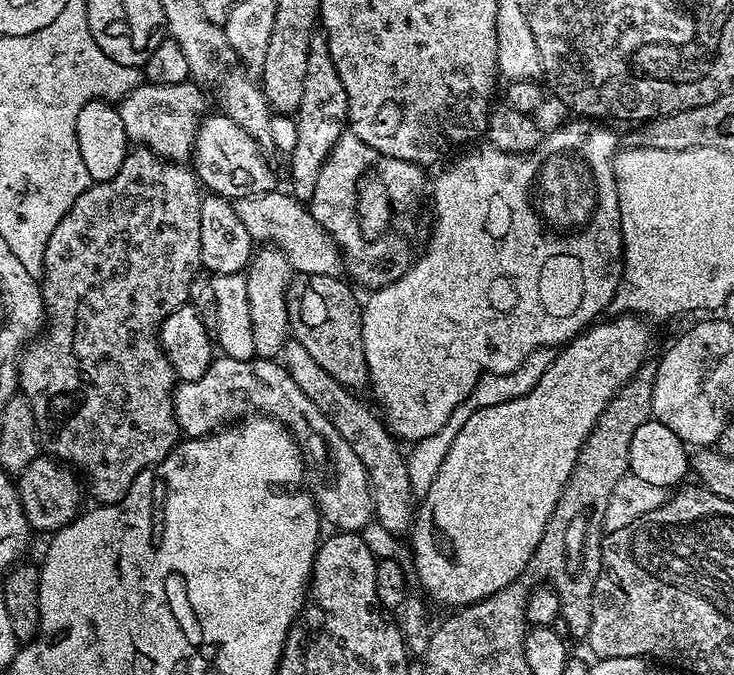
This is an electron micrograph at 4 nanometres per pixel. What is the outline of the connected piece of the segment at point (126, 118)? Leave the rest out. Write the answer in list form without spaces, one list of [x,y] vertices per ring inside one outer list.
[[[195,82],[140,83],[118,104],[129,141],[133,145],[150,149],[155,156],[160,156],[163,160],[187,161],[193,155],[196,146],[197,127],[202,117],[209,111],[208,100],[204,94],[205,89]]]

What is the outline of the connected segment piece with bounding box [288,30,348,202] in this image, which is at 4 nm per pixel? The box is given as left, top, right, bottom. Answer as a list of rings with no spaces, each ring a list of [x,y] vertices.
[[[320,30],[313,31],[312,37],[310,38],[310,50],[308,52],[308,57],[306,58],[306,79],[302,86],[302,102],[297,106],[294,117],[298,128],[298,142],[295,143],[294,150],[290,155],[290,161],[292,161],[292,165],[288,168],[289,174],[292,175],[292,188],[290,187],[290,192],[297,200],[301,202],[308,202],[311,201],[312,195],[314,194],[314,186],[318,182],[318,174],[322,174],[322,166],[330,158],[330,154],[334,150],[334,146],[338,142],[338,138],[344,135],[346,125],[348,124],[348,99],[346,98],[346,86],[342,86],[342,78],[338,78],[338,70],[334,70],[334,58],[330,58],[328,39],[324,36],[323,31]]]

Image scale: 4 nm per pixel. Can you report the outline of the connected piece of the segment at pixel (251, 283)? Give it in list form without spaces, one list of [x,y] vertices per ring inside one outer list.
[[[275,246],[257,249],[249,262],[245,276],[250,301],[250,318],[253,323],[254,348],[257,359],[275,359],[290,336],[288,286],[294,273],[288,257]]]

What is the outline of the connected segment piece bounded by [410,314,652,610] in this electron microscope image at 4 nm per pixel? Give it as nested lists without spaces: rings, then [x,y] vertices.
[[[620,314],[616,320],[604,320],[593,323],[584,329],[578,336],[573,336],[553,355],[548,369],[538,378],[538,382],[529,392],[522,394],[513,400],[498,402],[497,404],[486,404],[469,411],[466,422],[462,430],[450,442],[450,450],[446,454],[442,466],[438,466],[438,474],[434,478],[430,490],[419,501],[414,512],[414,519],[410,529],[412,536],[412,560],[416,563],[416,576],[420,579],[420,584],[437,600],[440,604],[449,604],[449,609],[459,610],[466,604],[476,604],[480,600],[485,600],[490,594],[502,590],[506,586],[517,583],[525,575],[530,558],[542,538],[542,530],[546,530],[546,522],[550,522],[550,514],[554,514],[554,506],[558,506],[558,498],[574,470],[574,462],[578,462],[578,454],[586,442],[586,438],[594,430],[602,410],[618,394],[618,390],[626,381],[631,380],[636,375],[648,359],[648,347],[652,344],[652,332],[648,329],[649,321],[635,314]]]

